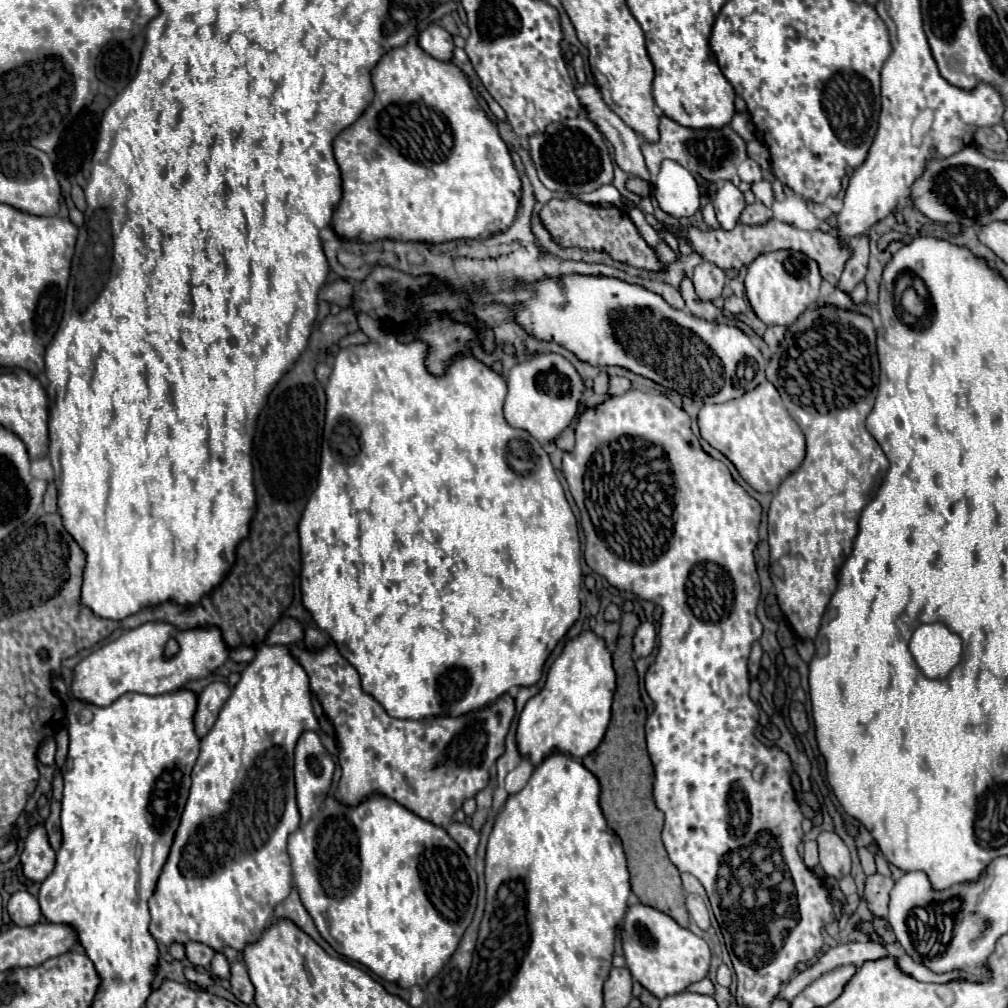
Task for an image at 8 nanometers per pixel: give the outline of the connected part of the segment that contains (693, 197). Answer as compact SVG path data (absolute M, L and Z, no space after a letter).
M672 160L662 162L654 180L654 196L660 208L674 218L688 218L700 208L700 192L694 176Z

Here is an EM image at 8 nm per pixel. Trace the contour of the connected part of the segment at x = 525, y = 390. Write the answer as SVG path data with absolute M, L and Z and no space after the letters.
M538 354L526 362L512 366L508 374L508 394L504 402L504 418L510 426L530 432L540 444L554 442L578 414L584 396L584 382L576 368L560 354Z

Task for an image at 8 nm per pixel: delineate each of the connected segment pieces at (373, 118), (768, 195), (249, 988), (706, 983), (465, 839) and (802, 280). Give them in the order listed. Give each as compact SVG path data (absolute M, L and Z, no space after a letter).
M413 34L410 40L400 46L388 50L380 62L372 70L372 84L374 84L374 100L364 110L364 114L346 130L342 130L334 138L334 158L340 168L342 176L342 198L332 214L332 230L340 238L356 240L356 242L376 242L376 240L404 240L404 242L452 242L462 238L488 238L490 234L508 230L508 226L514 222L518 206L520 206L520 178L514 168L512 156L502 142L498 128L488 120L484 110L480 108L474 90L470 88L468 76L454 64L440 62L432 58L430 54L424 54L418 46L418 36Z
M760 180L760 182L752 184L752 192L754 192L756 200L764 202L766 206L772 206L772 202L774 202L774 192L772 192L772 186L774 186L774 182L770 182L770 180Z
M240 960L232 962L230 964L230 974L232 974L230 976L230 984L232 984L230 990L232 990L232 994L238 1000L242 1000L244 1004L250 1004L254 1000L254 986L250 982L250 976L248 976L244 964Z
M708 978L690 984L688 990L690 990L690 992L698 992L698 994L710 994L710 996L714 996L714 986L712 986L712 982L710 982Z
M450 822L450 826L446 828L446 832L466 852L466 856L470 860L474 860L476 848L478 848L478 834L468 824L458 824L458 822Z
M776 250L776 252L760 254L760 258L756 258L748 266L746 296L756 316L766 326L774 326L774 324L788 326L818 300L820 282L822 278L818 272L818 264L812 258L794 250Z

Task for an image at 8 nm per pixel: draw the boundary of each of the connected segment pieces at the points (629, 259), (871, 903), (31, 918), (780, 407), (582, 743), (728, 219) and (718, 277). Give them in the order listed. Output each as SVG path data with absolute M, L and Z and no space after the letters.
M566 198L566 200L550 200L540 210L540 220L544 228L550 232L550 236L558 242L562 248L586 248L596 252L606 252L612 260L618 260L622 264L642 268L648 272L662 272L666 270L666 262L662 262L652 246L648 246L634 226L634 222L628 218L624 210L618 206L598 206L598 204L584 204L578 198Z
M872 874L866 878L866 902L868 908L872 910L874 916L884 916L888 914L888 902L890 902L890 890L894 886L892 878L886 878L882 874Z
M16 892L6 906L10 918L18 926L34 926L40 920L38 900L30 892Z
M762 382L732 402L704 404L698 412L697 422L702 438L712 448L720 450L758 492L776 492L780 482L800 466L806 454L804 434L770 382Z
M584 630L568 640L562 654L548 670L544 688L532 696L518 722L518 750L540 764L552 752L568 752L584 758L602 742L610 724L610 706L616 690L616 672L612 668L612 654L604 638L594 630Z
M724 182L724 186L718 190L712 204L714 204L714 210L716 210L718 222L724 230L732 230L738 224L740 212L746 206L742 192L732 182Z
M702 262L694 268L692 284L696 288L696 294L704 302L714 302L722 296L724 284L726 284L726 274L722 268L718 268L712 262Z

